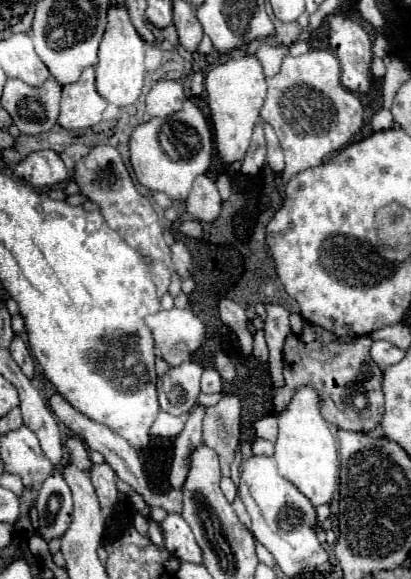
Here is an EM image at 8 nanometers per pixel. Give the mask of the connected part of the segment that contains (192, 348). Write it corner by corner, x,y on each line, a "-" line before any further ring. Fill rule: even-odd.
173,307
169,311
161,309
149,315
145,323
153,331
155,345
159,347
163,359
173,367
189,361
205,337
203,321
189,307

